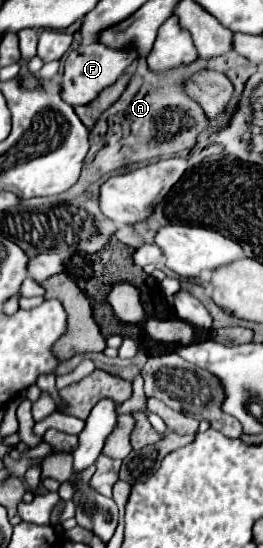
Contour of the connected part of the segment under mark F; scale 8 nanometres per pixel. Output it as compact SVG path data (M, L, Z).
M102 42L92 44L80 44L80 48L72 50L64 62L64 72L62 72L62 90L60 96L72 106L86 106L92 100L98 98L98 94L114 84L120 74L134 62L136 54L132 50L110 50Z

